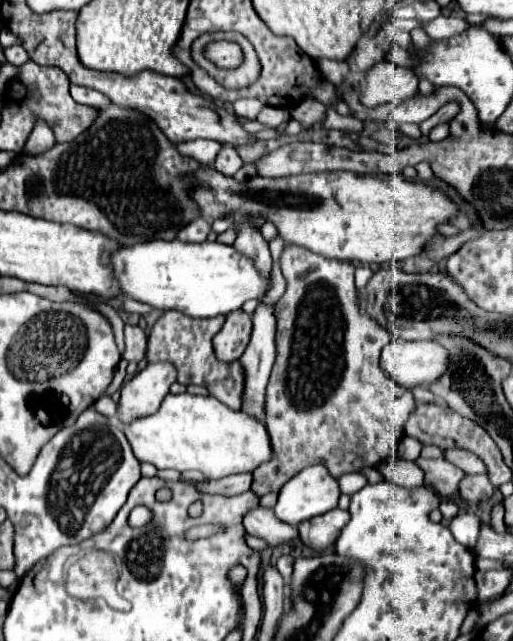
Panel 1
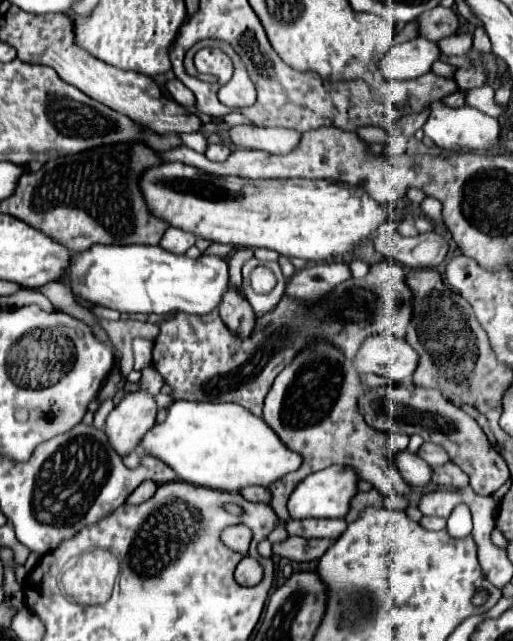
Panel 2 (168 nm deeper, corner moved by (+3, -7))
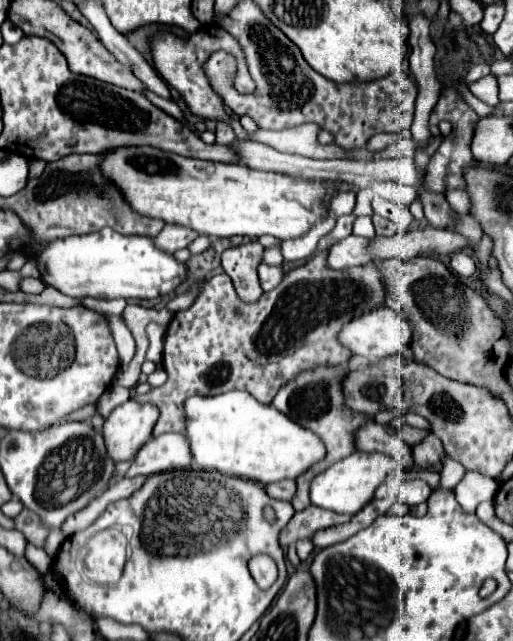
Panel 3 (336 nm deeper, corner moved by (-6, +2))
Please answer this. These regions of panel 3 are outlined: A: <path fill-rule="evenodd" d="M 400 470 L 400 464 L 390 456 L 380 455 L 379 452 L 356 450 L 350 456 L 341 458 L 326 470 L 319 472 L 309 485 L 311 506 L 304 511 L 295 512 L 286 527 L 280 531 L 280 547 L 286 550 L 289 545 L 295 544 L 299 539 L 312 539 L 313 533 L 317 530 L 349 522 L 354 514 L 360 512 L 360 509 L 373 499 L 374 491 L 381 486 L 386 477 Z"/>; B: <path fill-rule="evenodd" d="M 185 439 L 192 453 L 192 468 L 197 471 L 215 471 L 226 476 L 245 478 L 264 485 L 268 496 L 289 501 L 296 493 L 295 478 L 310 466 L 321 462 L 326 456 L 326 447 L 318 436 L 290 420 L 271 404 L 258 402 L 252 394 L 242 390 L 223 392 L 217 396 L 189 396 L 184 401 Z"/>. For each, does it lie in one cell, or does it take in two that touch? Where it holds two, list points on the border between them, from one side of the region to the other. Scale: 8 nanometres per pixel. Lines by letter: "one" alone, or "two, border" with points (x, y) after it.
A: two, border (311, 505), (314, 504), (340, 513), (346, 513), (350, 517)
B: two, border (294, 479), (284, 478), (264, 485)

